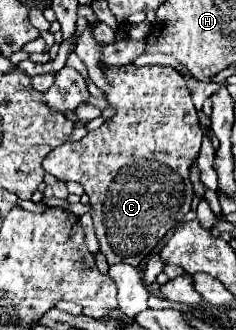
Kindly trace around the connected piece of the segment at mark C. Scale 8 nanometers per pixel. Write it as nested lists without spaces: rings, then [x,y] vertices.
[[[88,27],[80,39],[78,39],[78,45],[76,45],[76,55],[84,61],[86,69],[88,69],[88,75],[90,79],[96,83],[96,87],[100,87],[104,91],[104,97],[108,101],[108,105],[116,111],[110,119],[104,121],[104,125],[100,125],[96,131],[88,131],[86,137],[82,137],[80,141],[74,141],[74,143],[64,143],[60,145],[58,149],[52,149],[52,153],[48,153],[48,157],[42,161],[42,167],[46,169],[46,173],[52,173],[56,175],[58,179],[62,181],[76,181],[84,187],[84,191],[88,193],[90,197],[90,205],[92,205],[92,219],[94,219],[94,229],[96,229],[96,237],[98,237],[98,243],[100,243],[100,249],[102,253],[106,255],[108,263],[118,263],[118,261],[124,261],[124,263],[130,263],[132,267],[136,267],[146,255],[150,255],[158,241],[172,229],[176,227],[182,217],[190,211],[190,203],[192,203],[192,183],[190,183],[190,165],[196,161],[198,153],[200,153],[200,143],[202,143],[202,129],[200,129],[200,121],[198,121],[198,113],[194,109],[194,103],[192,103],[192,93],[188,91],[186,87],[186,79],[172,67],[162,67],[162,65],[152,65],[152,67],[136,67],[136,65],[122,65],[121,67],[107,67],[100,68],[101,46],[94,41],[92,33],[90,33],[92,27]]]

